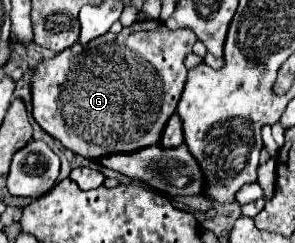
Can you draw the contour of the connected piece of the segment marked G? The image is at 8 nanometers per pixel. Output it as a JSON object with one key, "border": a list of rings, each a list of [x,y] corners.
{"border":[[[142,20],[130,28],[122,28],[120,34],[108,32],[88,44],[74,44],[72,48],[66,48],[66,52],[42,60],[32,68],[32,116],[40,128],[64,148],[90,160],[154,146],[160,140],[166,120],[178,106],[188,74],[184,58],[192,52],[194,42],[194,32],[188,28],[168,30],[158,20]]]}

